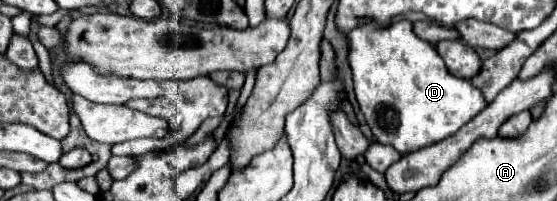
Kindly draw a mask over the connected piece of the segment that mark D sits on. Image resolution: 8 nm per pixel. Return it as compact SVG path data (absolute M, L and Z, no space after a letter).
M399 20L391 24L391 28L377 28L375 24L369 24L353 30L347 40L351 44L349 64L353 70L355 96L359 98L365 122L371 126L371 132L379 144L389 144L399 154L409 154L423 146L453 136L461 126L465 126L477 112L487 106L481 90L475 88L471 80L455 78L449 74L445 62L435 52L433 44L419 40L411 30L409 20Z

